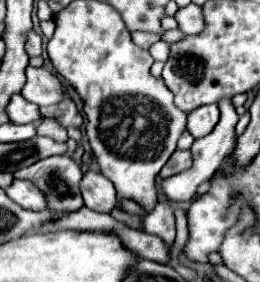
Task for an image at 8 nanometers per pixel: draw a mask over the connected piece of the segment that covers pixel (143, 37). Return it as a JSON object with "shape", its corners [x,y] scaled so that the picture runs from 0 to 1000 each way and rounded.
{"shape":[[[508,113],[500,128],[508,128],[508,142],[515,142],[538,170],[554,170],[554,177],[569,177],[577,156],[592,156],[592,149],[615,142],[615,128],[592,128],[585,113]]]}

